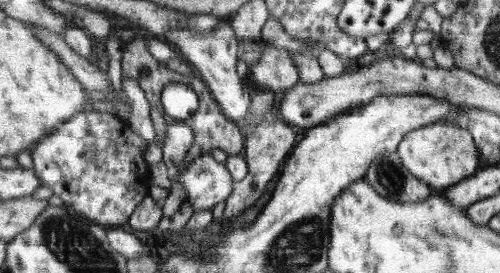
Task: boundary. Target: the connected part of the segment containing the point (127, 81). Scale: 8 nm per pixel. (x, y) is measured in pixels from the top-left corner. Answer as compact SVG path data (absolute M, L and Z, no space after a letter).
M129 76L123 77L123 87L133 104L132 115L128 119L130 128L140 138L144 138L146 142L153 142L154 138L156 138L156 130L154 130L152 116L150 116L151 102L148 100L144 89L135 78Z

